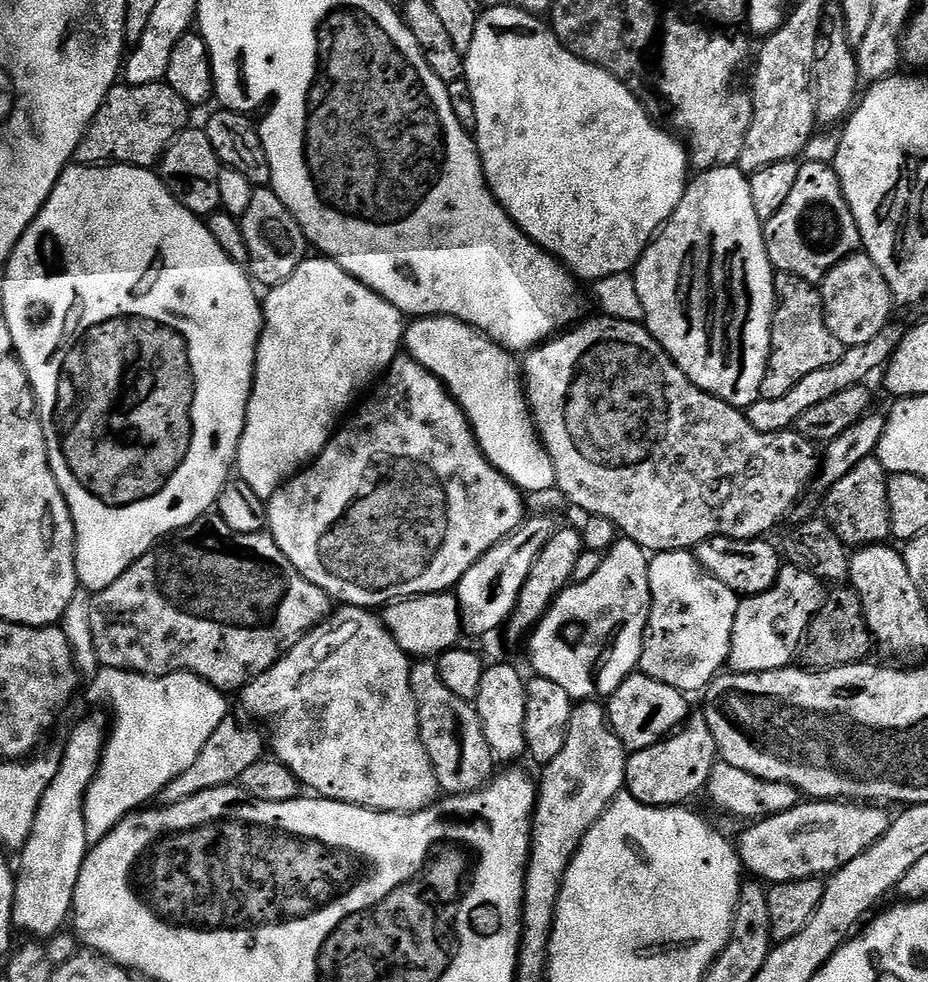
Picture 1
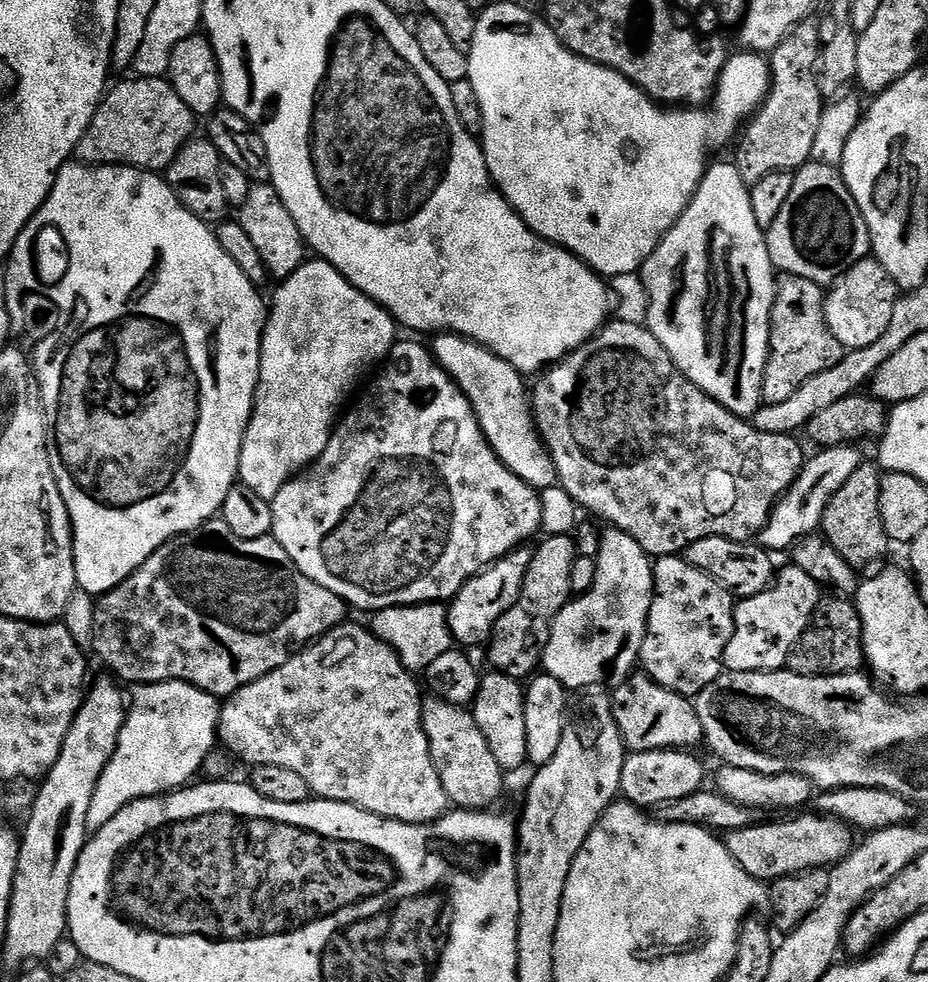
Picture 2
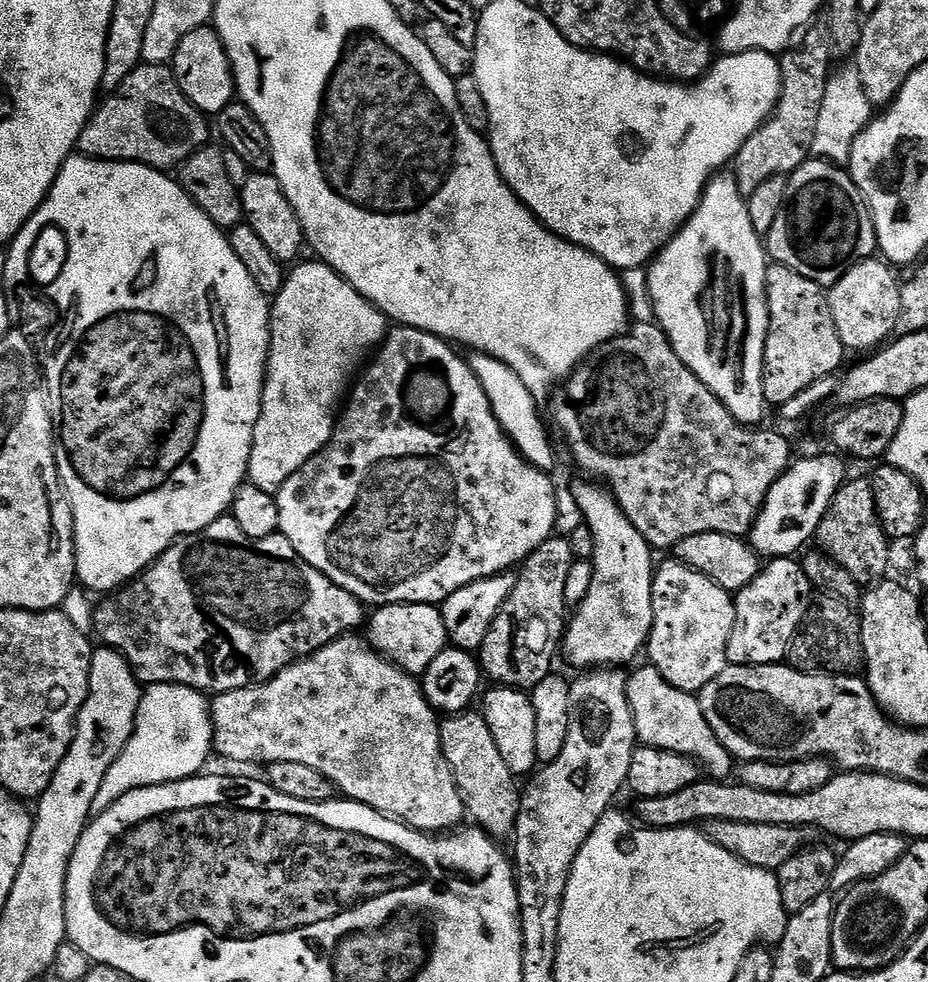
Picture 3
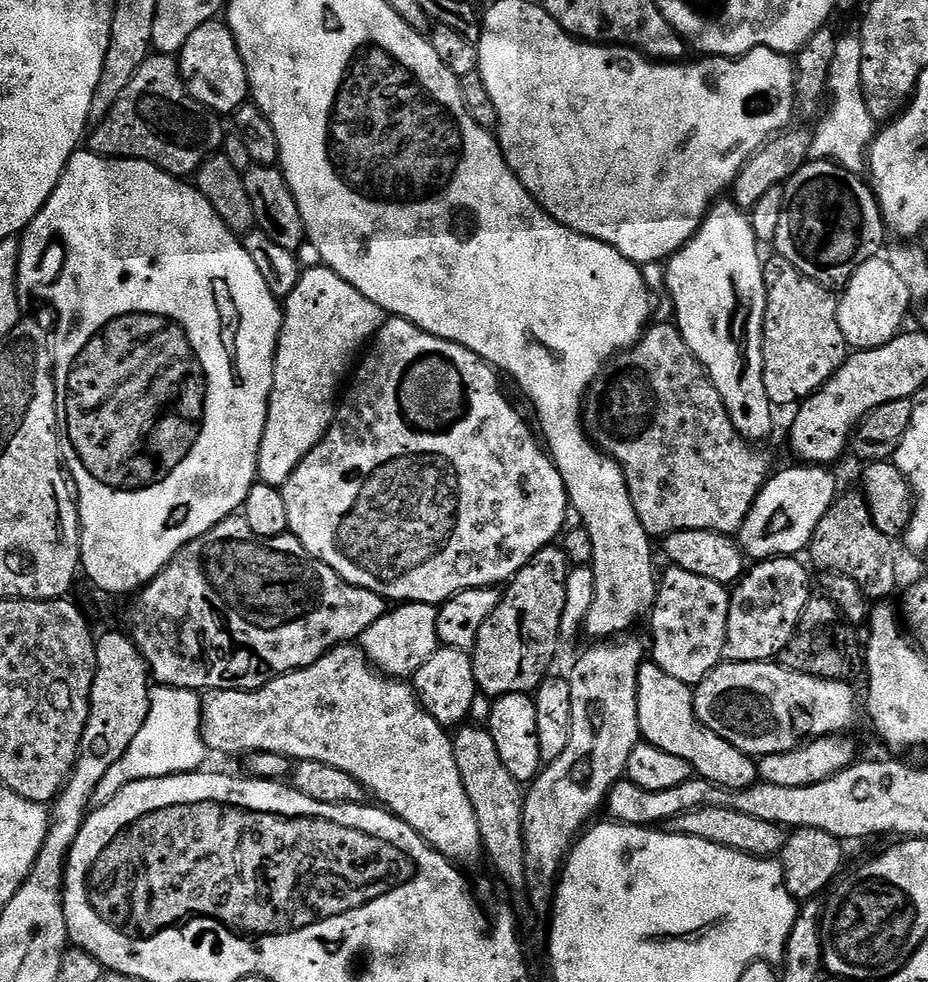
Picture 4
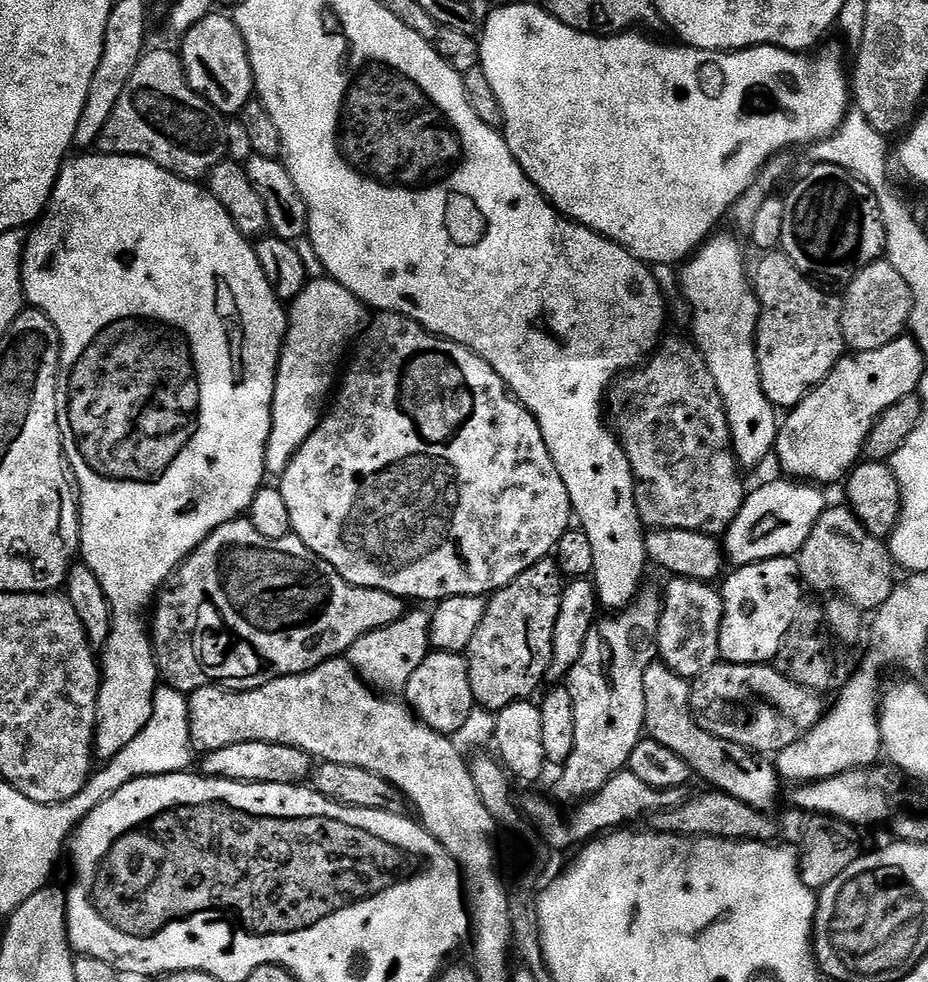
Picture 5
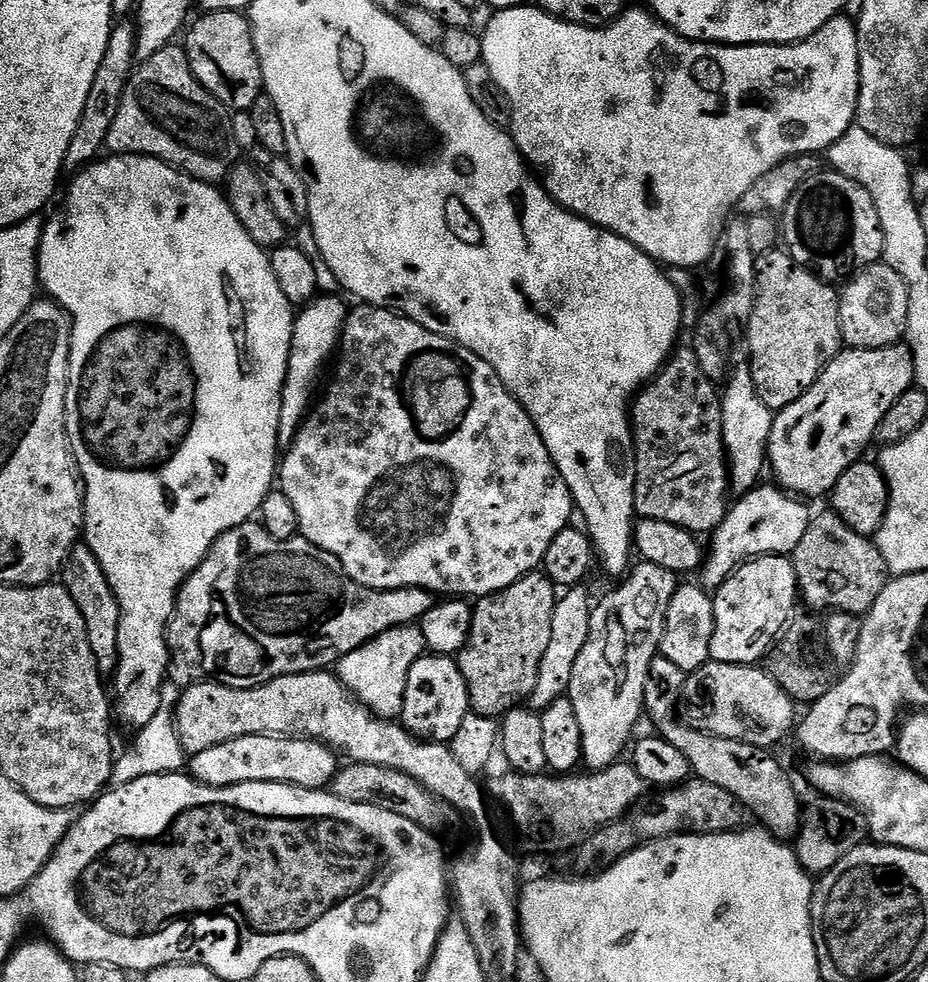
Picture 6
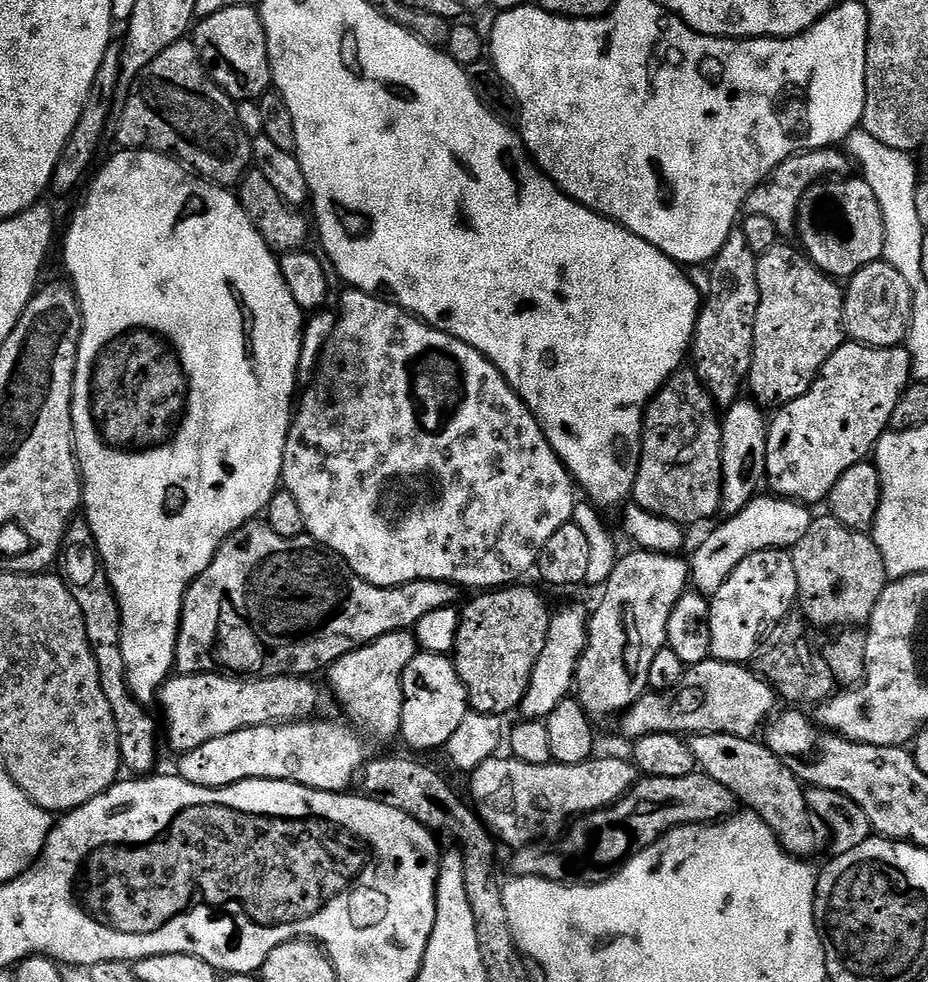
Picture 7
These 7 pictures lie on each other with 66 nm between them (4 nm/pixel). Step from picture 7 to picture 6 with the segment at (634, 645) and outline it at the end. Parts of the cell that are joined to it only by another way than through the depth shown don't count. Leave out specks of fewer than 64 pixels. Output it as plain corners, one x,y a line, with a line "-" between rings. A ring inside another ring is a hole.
640,562
617,584
620,585
601,604
599,601
593,607
590,638
586,638
586,646
582,646
578,662
574,662
568,687
567,697
574,702
582,730
582,764
593,772
608,768
623,757
620,755
624,747
625,752
629,747
636,723
645,715
646,682
650,666
660,651
666,610
676,593
678,576

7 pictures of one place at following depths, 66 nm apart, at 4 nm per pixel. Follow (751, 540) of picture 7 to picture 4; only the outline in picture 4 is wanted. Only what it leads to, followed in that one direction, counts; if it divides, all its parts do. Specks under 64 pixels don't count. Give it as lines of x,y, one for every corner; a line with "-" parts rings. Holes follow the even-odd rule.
796,467
800,468
784,468
781,472
779,469
769,476
754,506
750,506
738,533
738,543
745,557
759,562
771,560
773,556
796,556
811,545
814,530
826,510
830,510
838,489
827,467

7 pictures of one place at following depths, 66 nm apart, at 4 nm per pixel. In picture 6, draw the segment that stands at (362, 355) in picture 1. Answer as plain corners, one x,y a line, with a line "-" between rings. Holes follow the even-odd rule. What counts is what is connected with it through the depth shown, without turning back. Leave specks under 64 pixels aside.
317,295
316,299
299,309
290,342
290,362
286,374
286,386
282,390
282,418
278,418
278,442
281,446
291,444
300,425
304,423
313,403
316,375
324,368
324,363
337,351
340,336
344,333
344,320
349,309
336,296

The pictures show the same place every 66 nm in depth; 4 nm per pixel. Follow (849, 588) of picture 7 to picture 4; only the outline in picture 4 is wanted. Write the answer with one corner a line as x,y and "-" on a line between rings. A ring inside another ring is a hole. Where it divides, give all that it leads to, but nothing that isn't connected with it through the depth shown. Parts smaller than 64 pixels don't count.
859,491
837,495
830,510
818,522
812,535
810,553
820,568
849,576
864,591
869,601
880,602
896,588
896,552
892,549
893,537
882,534
874,526
874,518

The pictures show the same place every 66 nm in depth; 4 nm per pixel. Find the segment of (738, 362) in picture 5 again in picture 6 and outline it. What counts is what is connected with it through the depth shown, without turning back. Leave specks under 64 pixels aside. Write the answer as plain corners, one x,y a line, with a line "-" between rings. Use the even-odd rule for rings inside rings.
733,367
727,377
728,389
722,392
722,434
724,435
724,449
728,451
728,478
730,488
737,497
751,492
766,476
768,464
768,443
770,430
774,419
773,409
762,402
752,377
751,367

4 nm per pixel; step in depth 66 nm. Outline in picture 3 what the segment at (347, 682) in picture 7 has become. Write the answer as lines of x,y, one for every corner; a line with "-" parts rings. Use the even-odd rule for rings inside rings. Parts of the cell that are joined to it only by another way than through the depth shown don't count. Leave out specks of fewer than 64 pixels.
382,604
367,621
366,639
380,655
397,664
409,676
423,677
424,671
449,647
443,611
434,604

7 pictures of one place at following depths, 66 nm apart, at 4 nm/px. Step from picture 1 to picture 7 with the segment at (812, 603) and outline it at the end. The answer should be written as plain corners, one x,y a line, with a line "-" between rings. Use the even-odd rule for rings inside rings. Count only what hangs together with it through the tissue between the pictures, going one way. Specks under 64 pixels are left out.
784,550
750,554
710,598
711,659
743,665
755,661
769,643
768,635
789,619
788,611
797,604
798,574
794,574
791,555

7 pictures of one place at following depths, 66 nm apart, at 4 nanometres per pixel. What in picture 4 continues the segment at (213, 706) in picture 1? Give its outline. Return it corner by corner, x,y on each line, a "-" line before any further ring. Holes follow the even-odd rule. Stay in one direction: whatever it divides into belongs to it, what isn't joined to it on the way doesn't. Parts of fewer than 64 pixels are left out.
156,686
151,689
152,705
148,711
146,722
134,742
130,742
130,750
106,770
102,782
94,790
88,803
89,809
101,808
118,794
130,782
149,780
159,776
179,776
182,772
194,772
201,767
206,757
204,739
200,733
201,697
190,688
166,688

